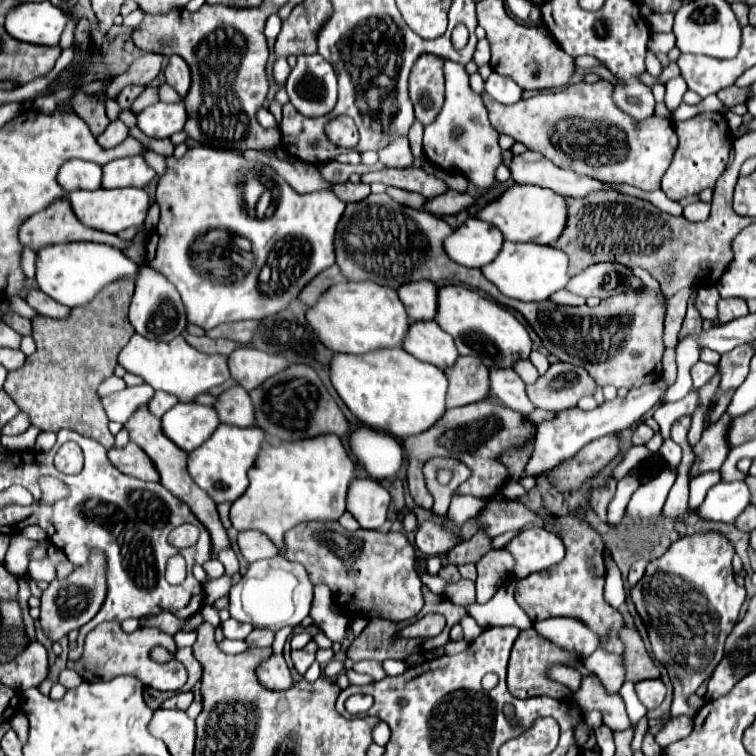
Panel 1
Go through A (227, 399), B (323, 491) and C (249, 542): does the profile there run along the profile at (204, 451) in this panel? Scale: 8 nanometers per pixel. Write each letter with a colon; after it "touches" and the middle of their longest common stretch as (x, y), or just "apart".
A: touches (237, 426)
B: touches (248, 470)
C: apart

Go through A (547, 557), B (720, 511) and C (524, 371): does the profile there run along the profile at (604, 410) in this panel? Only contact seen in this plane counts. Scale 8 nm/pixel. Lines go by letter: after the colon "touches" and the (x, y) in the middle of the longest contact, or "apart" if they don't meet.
A: apart
B: apart
C: apart

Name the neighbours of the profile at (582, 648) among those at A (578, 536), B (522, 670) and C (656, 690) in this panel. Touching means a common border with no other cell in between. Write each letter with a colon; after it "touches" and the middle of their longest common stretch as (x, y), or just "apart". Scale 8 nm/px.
A: touches (573, 618)
B: touches (567, 651)
C: apart

